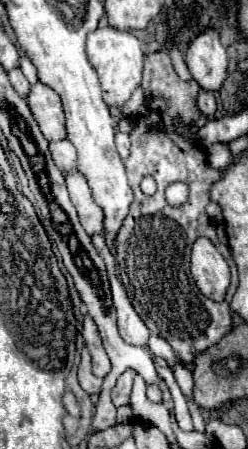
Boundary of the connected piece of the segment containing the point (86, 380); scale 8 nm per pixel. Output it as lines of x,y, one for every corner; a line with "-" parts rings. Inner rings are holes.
85,347
81,349
81,363
79,363
77,379
79,379
79,385
81,385
87,393
99,393
99,391
101,391
103,379
97,379
97,377
91,373
91,359
89,359
89,351
87,351

